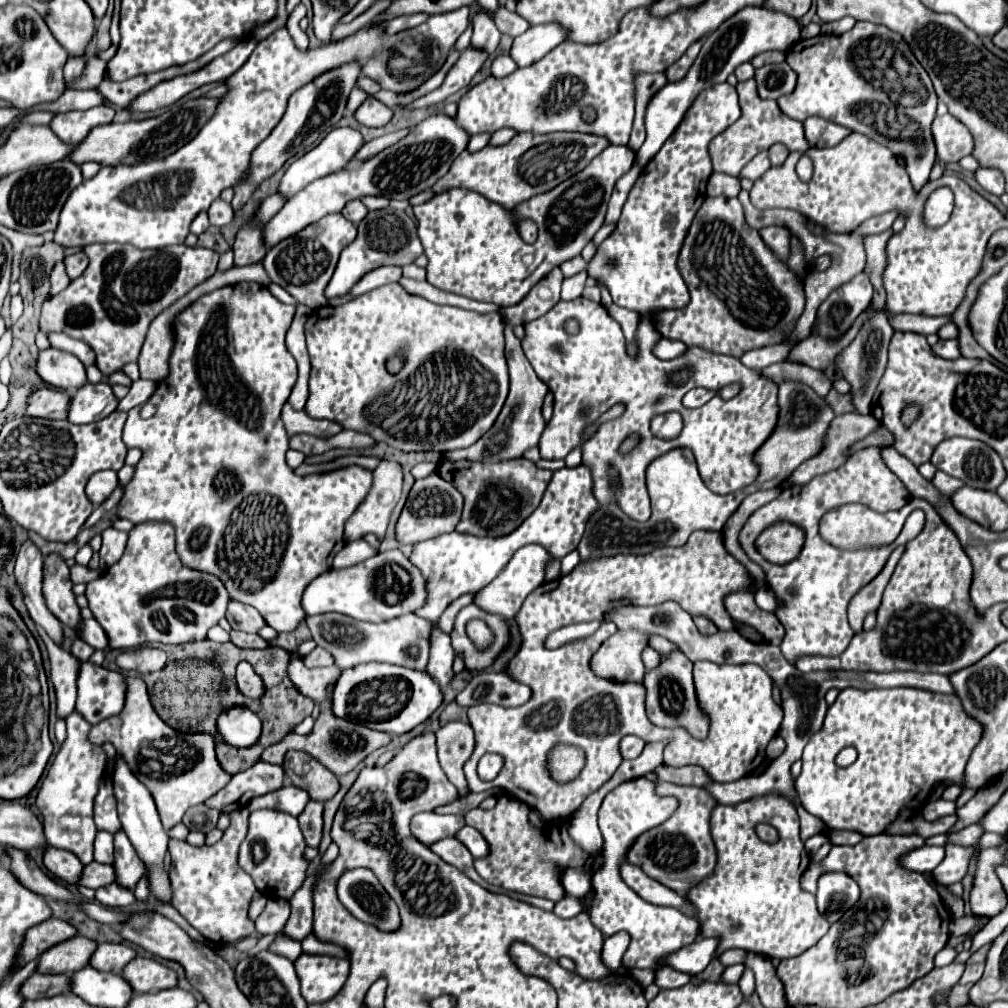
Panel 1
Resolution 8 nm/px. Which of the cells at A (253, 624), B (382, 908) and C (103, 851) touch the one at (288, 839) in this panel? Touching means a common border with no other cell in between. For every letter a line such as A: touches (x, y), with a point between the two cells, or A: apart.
A: apart
B: apart
C: apart

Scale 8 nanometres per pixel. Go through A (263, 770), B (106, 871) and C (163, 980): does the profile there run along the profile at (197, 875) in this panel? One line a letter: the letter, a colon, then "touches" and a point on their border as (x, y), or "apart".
A: touches (238, 809)
B: apart
C: apart

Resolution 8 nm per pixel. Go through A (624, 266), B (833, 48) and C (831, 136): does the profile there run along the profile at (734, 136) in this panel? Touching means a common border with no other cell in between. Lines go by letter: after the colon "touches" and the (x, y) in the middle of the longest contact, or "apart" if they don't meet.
A: touches (726, 129)
B: touches (786, 115)
C: touches (805, 136)

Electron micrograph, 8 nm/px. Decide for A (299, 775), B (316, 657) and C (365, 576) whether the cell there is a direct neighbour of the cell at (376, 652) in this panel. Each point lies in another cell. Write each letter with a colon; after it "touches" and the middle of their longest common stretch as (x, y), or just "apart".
A: apart
B: touches (329, 653)
C: touches (358, 619)

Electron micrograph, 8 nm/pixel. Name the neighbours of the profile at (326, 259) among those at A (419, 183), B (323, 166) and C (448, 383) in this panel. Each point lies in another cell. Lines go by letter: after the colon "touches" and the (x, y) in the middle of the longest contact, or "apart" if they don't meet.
A: touches (303, 228)
B: apart
C: touches (319, 307)

